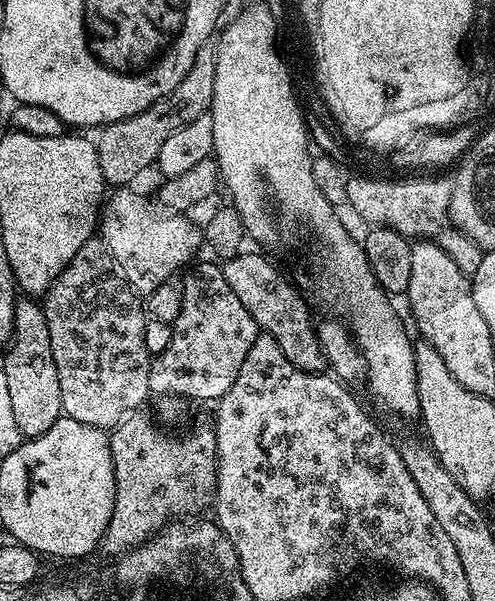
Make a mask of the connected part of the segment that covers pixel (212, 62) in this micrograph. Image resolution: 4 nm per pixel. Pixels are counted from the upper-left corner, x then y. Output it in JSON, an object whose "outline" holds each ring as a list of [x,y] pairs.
{"outline":[[[205,46],[198,50],[194,58],[194,66],[186,70],[186,78],[170,90],[158,102],[151,104],[146,110],[134,114],[125,120],[103,125],[95,137],[94,143],[98,154],[98,166],[102,170],[102,178],[108,186],[128,186],[149,167],[155,165],[158,150],[162,150],[162,142],[174,134],[174,130],[182,130],[186,122],[194,122],[202,113],[209,111],[214,98],[214,70],[216,69],[215,47]]]}

